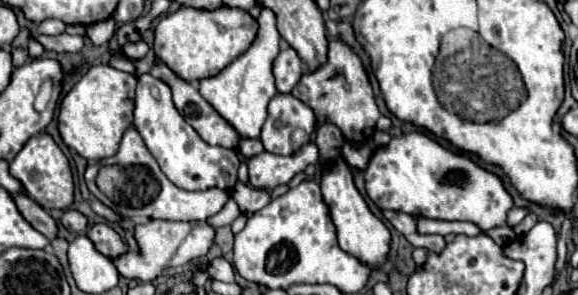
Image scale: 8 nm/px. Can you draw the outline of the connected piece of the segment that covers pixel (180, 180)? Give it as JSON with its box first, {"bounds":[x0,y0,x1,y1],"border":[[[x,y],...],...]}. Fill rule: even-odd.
{"bounds":[133,73,239,191],"border":[[[143,73],[137,79],[133,125],[143,137],[149,153],[159,163],[161,171],[177,187],[185,191],[205,191],[207,187],[223,187],[227,191],[233,191],[233,185],[237,183],[237,167],[239,167],[237,153],[233,149],[207,145],[199,137],[199,133],[175,109],[169,85],[153,77],[151,73]],[[221,155],[223,155],[223,169],[221,169]]]}

